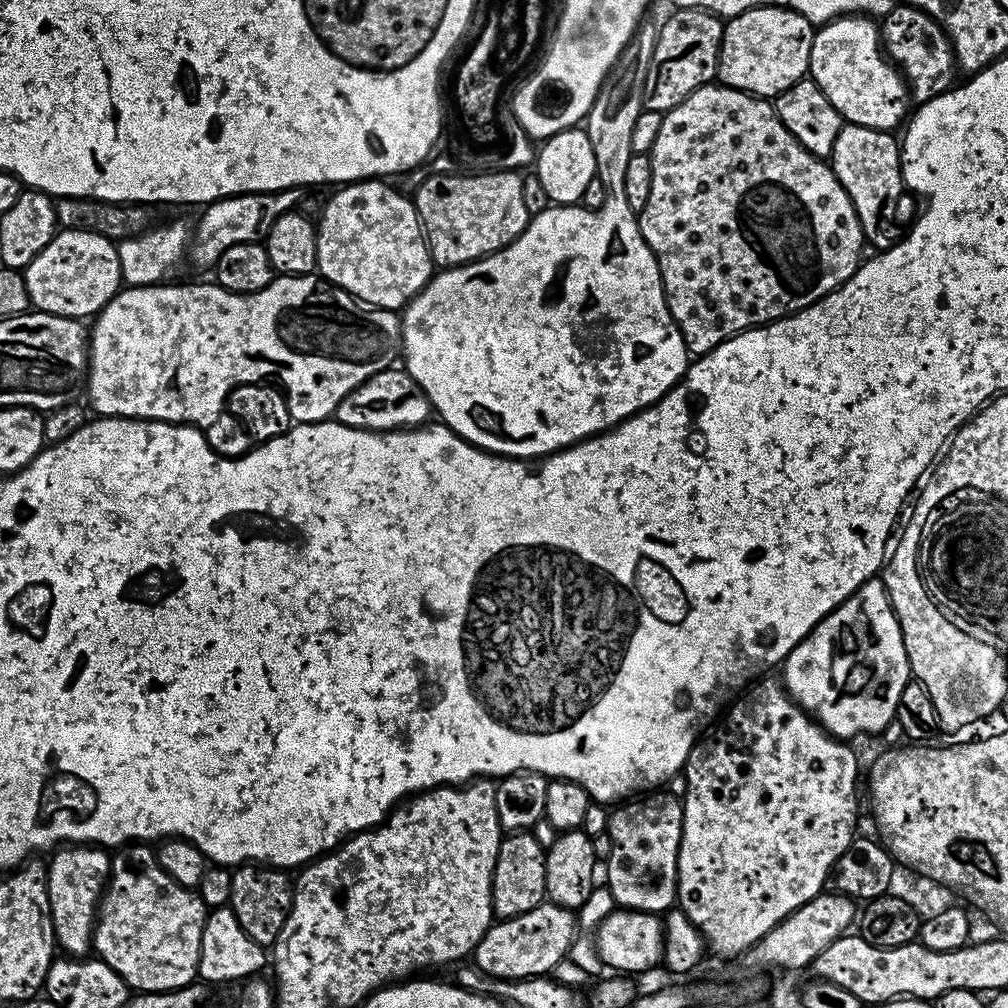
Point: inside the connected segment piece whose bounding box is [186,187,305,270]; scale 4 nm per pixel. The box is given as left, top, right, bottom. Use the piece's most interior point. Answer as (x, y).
(233, 220)

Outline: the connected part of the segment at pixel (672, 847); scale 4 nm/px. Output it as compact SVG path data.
M667 790L629 799L611 809L606 829L612 842L606 857L608 888L621 909L664 914L677 903L676 863L683 825L681 797L673 796Z

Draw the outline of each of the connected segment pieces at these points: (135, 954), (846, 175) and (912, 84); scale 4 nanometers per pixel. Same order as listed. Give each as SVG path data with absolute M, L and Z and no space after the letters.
M124 846L119 849L117 856L113 855L110 860L110 871L108 882L102 893L102 899L98 905L98 915L96 926L92 934L94 952L99 959L108 964L116 971L116 975L124 979L125 985L129 989L141 992L170 992L173 988L184 988L187 984L193 983L197 979L200 966L200 943L202 942L202 930L204 929L204 918L206 915L206 905L204 899L193 889L183 888L170 874L166 874L156 865L156 853L148 846Z
M841 123L830 157L831 175L850 194L865 241L876 250L893 248L906 232L904 216L900 213L904 208L900 199L906 196L904 175L900 173L901 141L892 136L895 135L883 128Z
M910 2L897 3L890 14L883 16L879 30L888 59L900 69L908 86L909 97L917 105L930 102L957 83L958 65L952 41L933 16L921 8L915 8Z

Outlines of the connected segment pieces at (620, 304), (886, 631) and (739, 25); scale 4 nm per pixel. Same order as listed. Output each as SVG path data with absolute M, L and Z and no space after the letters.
M649 22L641 23L632 40L619 56L615 68L605 77L598 95L592 103L586 117L586 131L594 147L596 177L605 188L605 202L597 210L585 206L547 206L540 213L533 215L528 221L526 230L517 240L510 242L505 248L483 256L481 260L472 260L468 264L460 264L457 268L446 268L437 271L418 295L413 296L406 305L406 352L408 348L408 364L406 371L416 380L420 391L427 396L431 407L438 413L439 419L447 424L466 442L484 452L493 452L495 456L511 456L531 461L533 458L551 456L562 448L571 448L590 436L606 432L621 424L628 417L636 415L641 408L657 404L670 389L684 378L690 363L690 353L680 333L680 327L668 312L668 299L664 296L664 283L660 277L660 267L650 246L642 238L642 230L637 213L626 204L625 174L629 160L633 156L632 136L634 122L643 111L641 94L644 92L646 70L649 69L650 58L656 45L657 27Z
M873 578L868 581L866 581L862 586L858 586L858 590L854 590L854 594L850 594L846 597L845 600L839 604L838 607L833 610L829 616L824 616L819 622L816 623L816 627L812 629L811 632L808 633L807 636L804 637L803 640L800 641L800 643L796 644L794 646L794 650L790 650L790 654L787 658L785 658L784 661L782 661L782 669L784 668L784 678L782 677L782 684L785 689L787 688L794 688L794 695L792 696L792 699L798 704L801 708L804 709L805 712L808 713L809 716L812 717L813 720L817 721L821 728L824 729L825 732L828 733L830 736L835 736L845 742L851 741L851 736L860 736L863 734L863 732L880 732L883 730L884 727L887 726L888 723L895 721L897 719L898 713L900 711L900 705L902 701L905 699L904 691L908 688L908 680L910 684L910 677L912 676L912 668L908 664L908 655L906 654L906 646L902 642L902 630L898 626L898 618L894 614L894 610L892 609L892 603L890 602L890 598L888 597L888 591L884 589L884 581L880 578Z
M774 2L761 3L758 8L747 8L742 14L731 17L724 25L724 37L720 43L719 83L751 92L754 96L775 98L809 75L810 46L815 37L816 28L812 21L793 8L780 8Z

